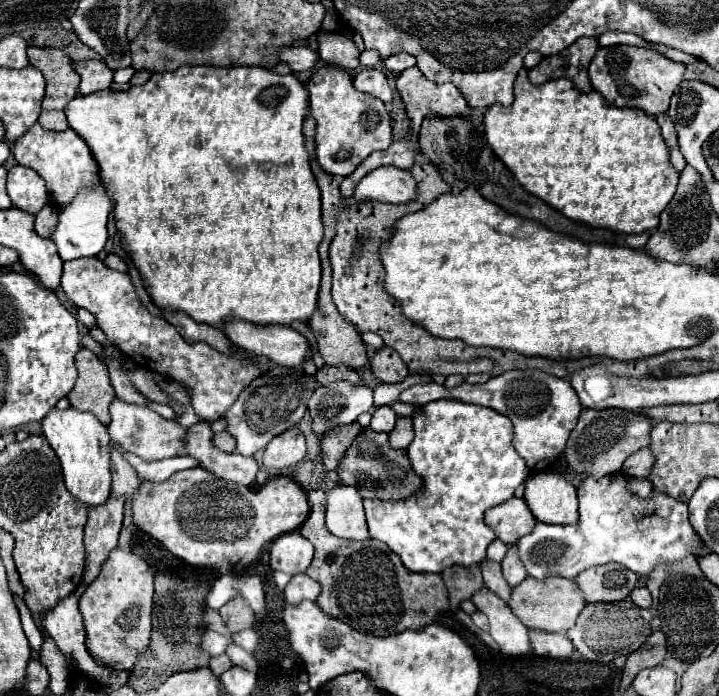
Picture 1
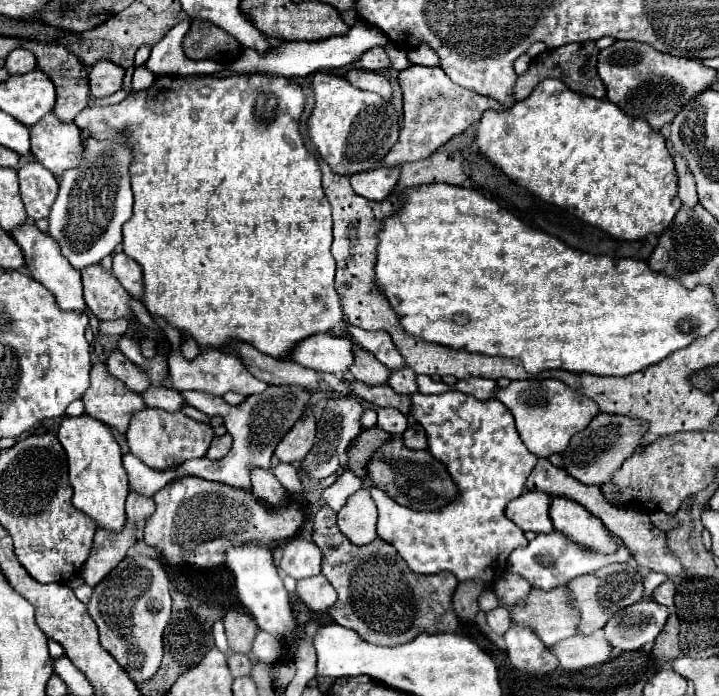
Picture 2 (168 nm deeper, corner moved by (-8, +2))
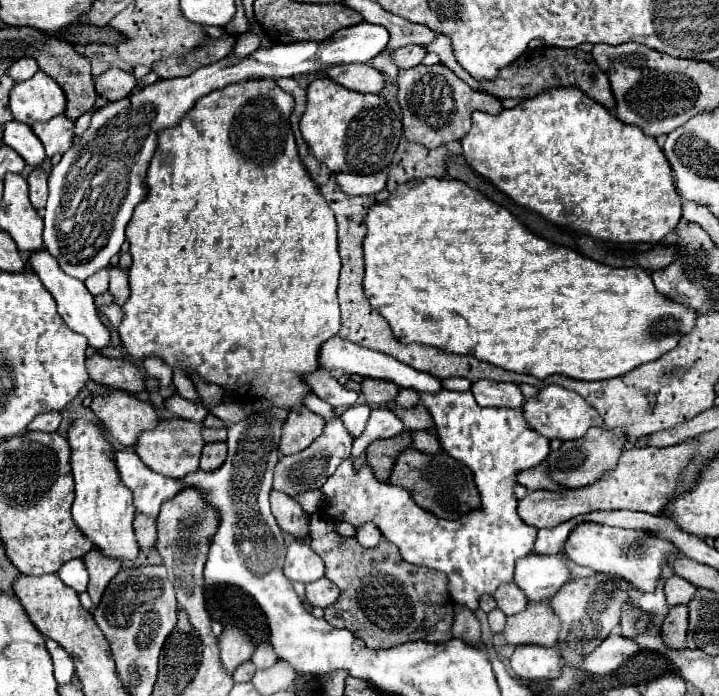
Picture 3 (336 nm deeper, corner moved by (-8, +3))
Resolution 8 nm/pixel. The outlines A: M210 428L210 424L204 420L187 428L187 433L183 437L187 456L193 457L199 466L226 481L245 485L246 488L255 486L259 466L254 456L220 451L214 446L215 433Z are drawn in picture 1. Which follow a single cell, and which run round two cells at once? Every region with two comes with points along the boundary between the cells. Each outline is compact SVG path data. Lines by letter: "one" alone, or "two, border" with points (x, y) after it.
A: one

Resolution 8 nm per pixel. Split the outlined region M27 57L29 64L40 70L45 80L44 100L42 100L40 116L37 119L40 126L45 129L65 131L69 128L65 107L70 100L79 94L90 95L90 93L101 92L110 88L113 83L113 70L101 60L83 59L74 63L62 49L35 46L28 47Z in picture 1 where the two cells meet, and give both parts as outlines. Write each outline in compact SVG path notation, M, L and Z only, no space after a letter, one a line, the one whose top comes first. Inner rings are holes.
M29 46L27 49L29 64L42 72L45 80L45 95L41 104L40 116L37 122L41 127L52 131L65 131L68 126L68 120L65 114L65 107L71 99L79 95L80 77L74 70L74 62L62 51L55 48L41 48Z
M83 59L73 64L74 70L80 77L79 94L101 92L110 88L113 83L114 72L104 64L104 61Z

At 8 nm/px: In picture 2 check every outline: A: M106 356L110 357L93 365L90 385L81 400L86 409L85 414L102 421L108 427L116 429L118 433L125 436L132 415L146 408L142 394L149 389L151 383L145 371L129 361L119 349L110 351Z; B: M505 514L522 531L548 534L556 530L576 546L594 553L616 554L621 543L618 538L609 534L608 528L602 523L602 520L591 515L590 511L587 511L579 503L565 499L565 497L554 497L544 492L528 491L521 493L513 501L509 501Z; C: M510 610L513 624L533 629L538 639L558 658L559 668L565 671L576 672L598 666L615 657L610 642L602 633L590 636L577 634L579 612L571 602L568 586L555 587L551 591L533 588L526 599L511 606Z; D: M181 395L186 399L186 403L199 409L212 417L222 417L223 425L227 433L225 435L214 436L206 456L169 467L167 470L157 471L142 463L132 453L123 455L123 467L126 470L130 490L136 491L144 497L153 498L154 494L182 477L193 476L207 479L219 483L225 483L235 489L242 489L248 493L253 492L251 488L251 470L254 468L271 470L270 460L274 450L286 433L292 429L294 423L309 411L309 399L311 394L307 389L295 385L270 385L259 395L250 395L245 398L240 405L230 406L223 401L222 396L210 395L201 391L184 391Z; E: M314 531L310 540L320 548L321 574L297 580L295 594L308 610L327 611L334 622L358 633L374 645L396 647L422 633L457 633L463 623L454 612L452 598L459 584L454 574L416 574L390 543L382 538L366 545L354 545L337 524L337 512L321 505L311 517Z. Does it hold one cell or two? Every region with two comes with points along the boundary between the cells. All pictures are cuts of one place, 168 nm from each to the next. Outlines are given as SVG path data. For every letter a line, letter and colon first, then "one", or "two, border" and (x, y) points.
A: two, border (104, 360), (105, 367), (114, 377), (121, 380), (132, 391), (141, 395)
B: two, border (552, 496), (548, 512), (554, 529)
C: two, border (576, 634), (574, 633), (548, 647)
D: two, border (227, 431), (232, 439), (230, 450), (218, 459), (204, 457)
E: two, border (320, 574), (333, 586), (337, 596), (327, 610)

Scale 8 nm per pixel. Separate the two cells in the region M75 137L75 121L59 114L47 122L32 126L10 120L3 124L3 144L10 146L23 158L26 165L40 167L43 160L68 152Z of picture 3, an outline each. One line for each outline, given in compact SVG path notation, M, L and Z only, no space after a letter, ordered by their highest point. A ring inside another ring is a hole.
M59 114L47 122L36 122L31 128L42 142L47 158L52 158L55 154L64 154L72 148L75 121L69 120L64 114Z
M14 119L5 122L3 124L2 140L5 146L10 146L23 158L26 165L40 167L43 160L47 158L42 142L39 141L28 124Z

